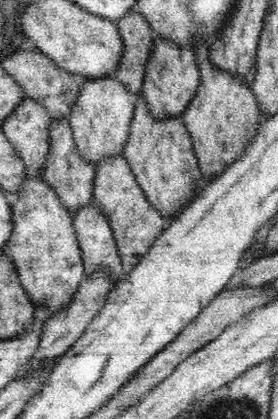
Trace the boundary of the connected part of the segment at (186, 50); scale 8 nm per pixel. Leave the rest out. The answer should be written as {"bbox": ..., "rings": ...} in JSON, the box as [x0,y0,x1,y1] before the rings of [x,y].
{"bbox":[142,29,201,119],"rings":[[[152,29],[153,49],[143,79],[142,95],[147,108],[156,119],[182,117],[195,93],[199,92],[201,73],[195,53],[189,47],[180,47],[175,42],[162,38]]]}

